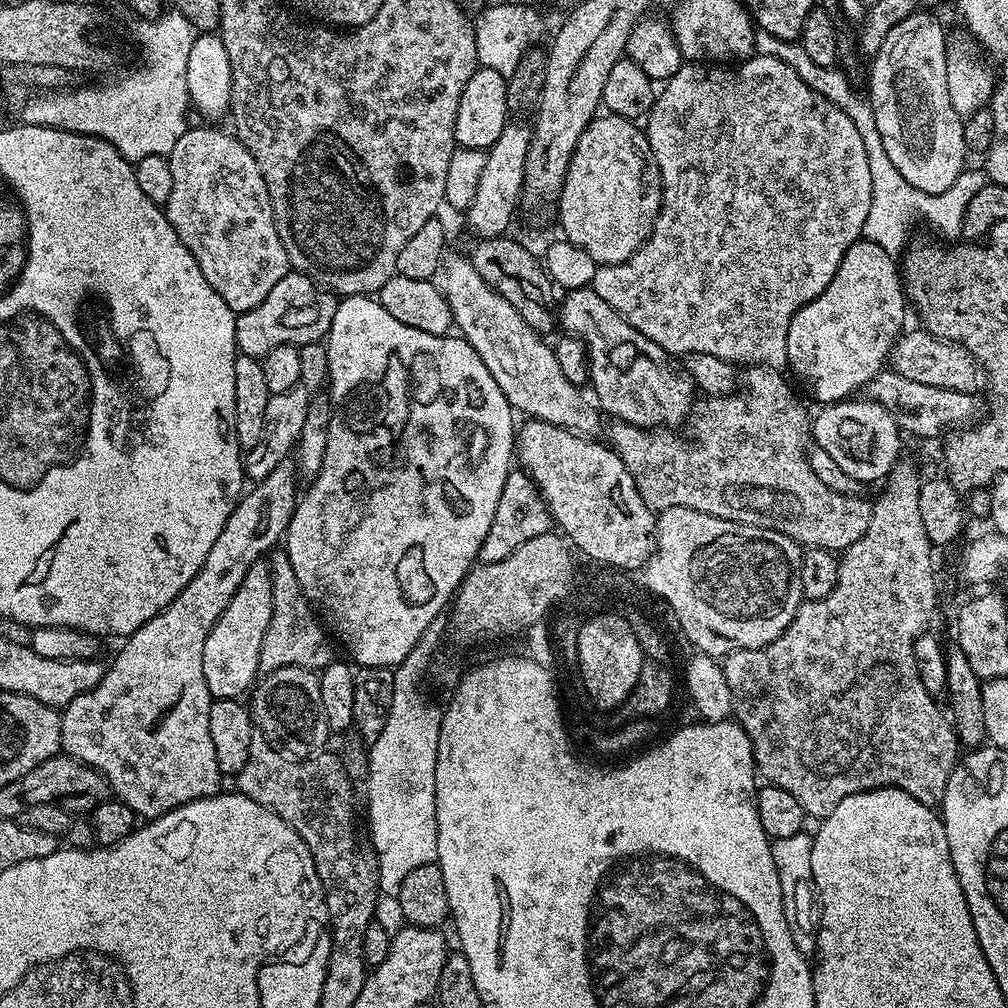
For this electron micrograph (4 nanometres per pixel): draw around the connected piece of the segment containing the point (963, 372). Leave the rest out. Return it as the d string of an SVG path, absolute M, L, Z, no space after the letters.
M923 330L905 331L897 338L896 343L892 345L890 368L891 371L902 374L902 378L955 392L976 394L979 393L979 388L985 387L986 384L983 368L961 344L949 344L947 340L939 340L937 336L931 336Z

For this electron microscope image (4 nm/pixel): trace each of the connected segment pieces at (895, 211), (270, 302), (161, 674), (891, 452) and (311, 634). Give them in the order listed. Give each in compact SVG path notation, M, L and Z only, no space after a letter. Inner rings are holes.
M757 31L755 51L761 56L773 56L789 64L813 90L821 92L826 99L834 102L854 122L854 126L858 126L858 134L862 134L862 142L866 146L866 158L870 162L870 174L872 175L870 214L866 214L864 223L864 236L867 239L873 240L887 252L903 253L910 240L908 231L911 230L916 216L929 220L934 227L941 228L948 236L961 231L964 215L970 206L970 198L974 198L974 194L978 194L978 190L982 190L982 186L986 183L983 171L965 170L961 172L958 179L937 196L931 196L928 192L919 192L912 184L906 182L906 178L902 178L894 162L890 162L890 154L886 154L886 146L882 146L882 134L878 134L876 113L871 103L852 89L851 82L840 73L839 67L818 66L810 62L810 54L806 54L801 44L790 40L779 40L777 36L771 36L769 32Z
M288 271L285 276L250 310L236 318L236 347L241 356L262 358L283 344L312 344L325 339L334 322L338 300L331 291L325 290L313 277L303 272Z
M287 459L283 460L278 466L274 466L274 470L270 470L270 474L266 474L266 478L252 486L249 492L247 489L236 501L236 508L230 514L226 526L222 526L222 534L218 534L214 546L210 546L210 554L206 554L206 562L202 562L198 574L194 574L194 578L190 578L188 585L161 612L154 618L150 618L150 622L146 622L138 631L133 632L131 636L123 641L124 649L117 654L116 661L112 665L110 663L107 665L105 674L98 684L88 692L78 694L70 703L65 704L60 712L61 749L67 755L74 756L81 760L83 764L89 764L91 768L96 769L104 777L111 795L115 799L121 800L126 806L130 806L130 810L135 812L137 817L155 818L165 816L167 812L172 812L175 808L181 808L184 804L189 804L195 800L201 800L203 796L215 796L221 791L222 773L218 762L214 758L214 741L210 738L210 706L214 698L206 686L206 674L202 674L202 646L206 646L206 638L210 634L210 630L216 625L216 620L222 614L222 610L226 610L226 602L230 602L230 598L234 598L238 586L242 586L242 578L246 578L246 570L250 570L250 566L257 564L263 557L260 556L263 552L265 554L271 553L279 545L276 543L279 542L280 535L287 530L288 523L290 523L289 528L293 523L294 513L298 508L296 480L298 481L297 465L291 459Z
M849 398L821 407L821 412L817 416L815 413L811 421L810 433L816 439L813 440L815 445L826 450L826 454L830 454L830 458L834 458L834 462L838 462L838 466L850 474L850 478L861 482L880 482L901 459L902 428L896 417L880 404L867 398L856 399L860 398Z
M273 551L270 556L272 613L270 614L270 626L266 626L266 634L262 638L260 672L267 674L279 668L310 668L313 670L325 668L334 660L332 648L328 645L328 636L324 633L325 625L318 619L317 613L305 598L304 591L300 589L300 584L294 574L291 555L287 551L285 553L280 551Z

